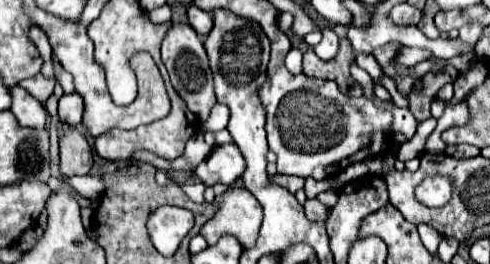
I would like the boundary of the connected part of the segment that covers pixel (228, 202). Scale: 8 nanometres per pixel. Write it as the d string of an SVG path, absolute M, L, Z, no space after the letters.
M234 188L218 196L218 210L214 218L202 226L200 234L208 246L214 246L224 234L230 234L242 248L250 248L258 238L260 222L262 208L254 202L254 196L246 188Z

